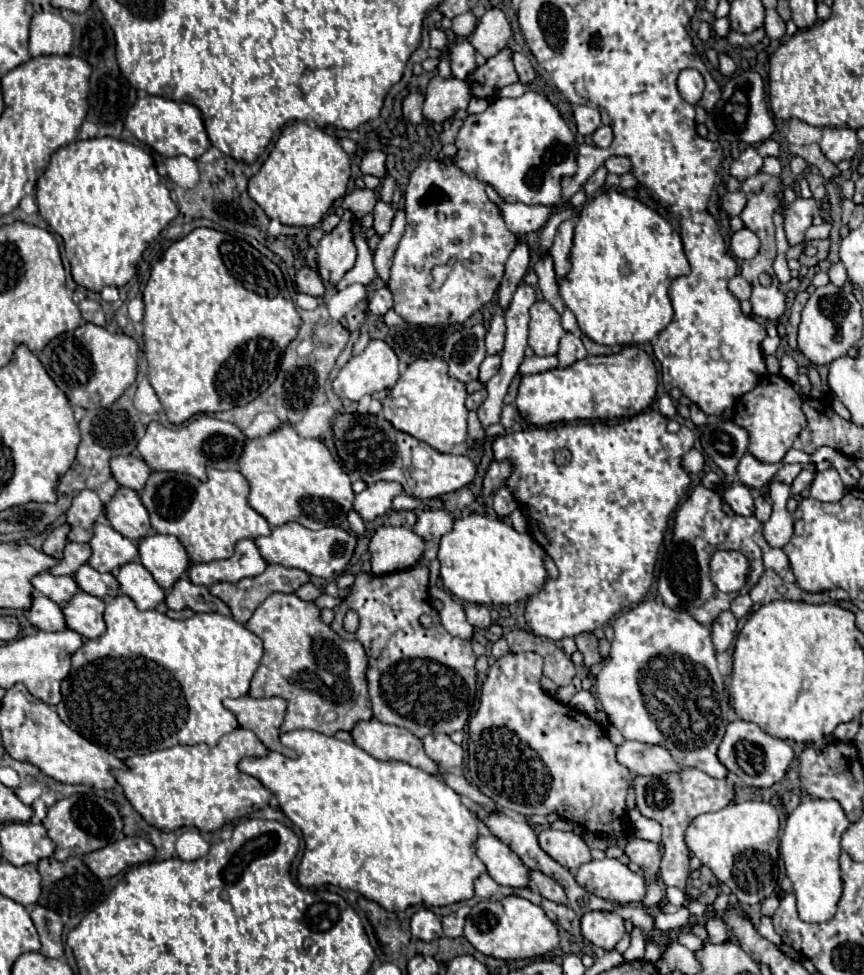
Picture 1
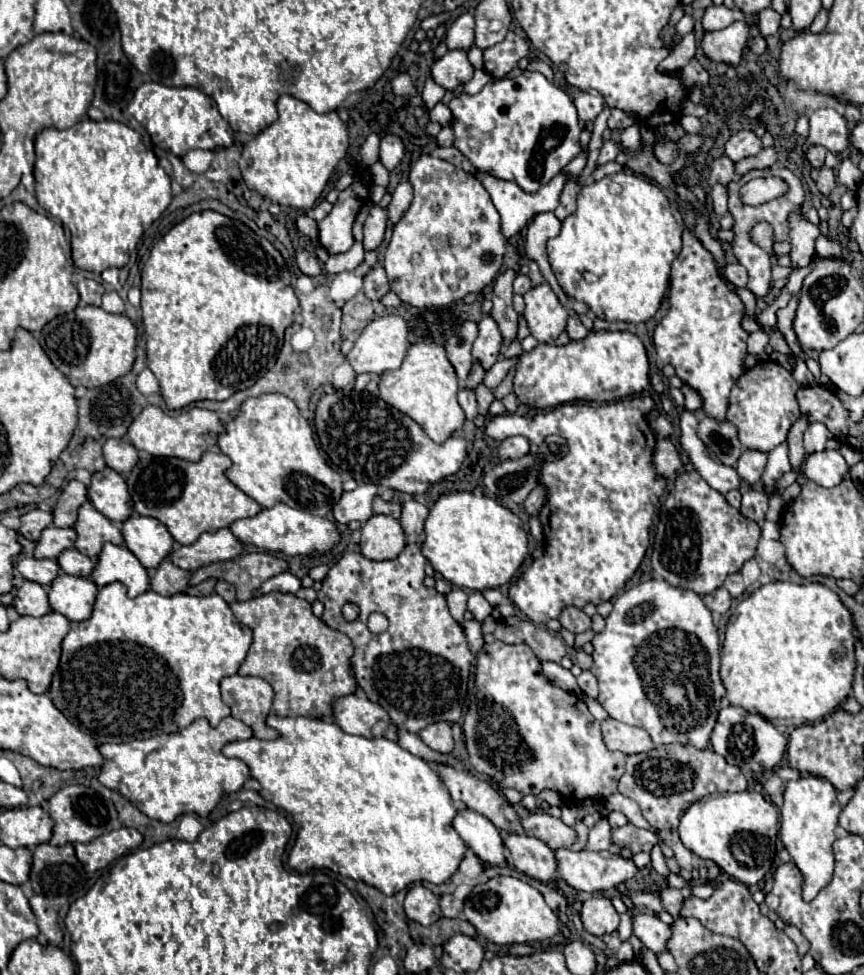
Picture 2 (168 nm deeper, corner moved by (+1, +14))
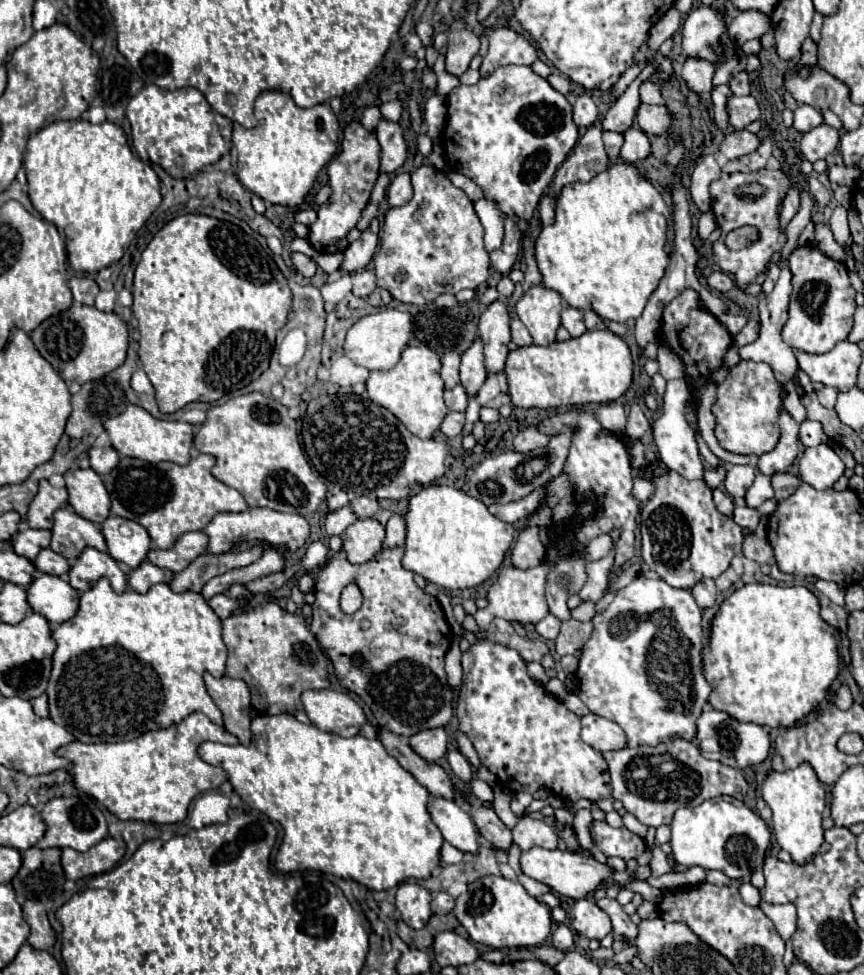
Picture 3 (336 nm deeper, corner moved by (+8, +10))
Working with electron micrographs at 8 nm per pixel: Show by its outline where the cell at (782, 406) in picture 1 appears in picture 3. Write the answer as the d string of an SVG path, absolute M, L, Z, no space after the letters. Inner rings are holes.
M740 360L730 368L730 374L716 388L716 402L712 404L712 414L716 418L714 434L720 446L734 454L766 454L770 452L778 438L778 410L782 404L780 398L782 386L776 382L774 372L764 362Z

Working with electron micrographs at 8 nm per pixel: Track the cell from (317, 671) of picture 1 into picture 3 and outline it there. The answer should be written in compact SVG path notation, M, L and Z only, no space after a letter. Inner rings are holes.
M268 602L234 612L222 624L222 638L228 648L226 676L240 678L248 684L252 706L260 714L294 714L302 710L300 694L304 690L330 686L326 656L302 616L288 614L278 604Z

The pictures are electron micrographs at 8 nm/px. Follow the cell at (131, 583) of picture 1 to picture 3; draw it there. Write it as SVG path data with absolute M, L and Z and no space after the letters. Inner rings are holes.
M84 548L68 572L68 584L74 590L84 592L88 590L88 586L96 584L96 578L102 576L110 580L110 586L116 592L124 592L128 586L126 572L118 566L118 562L110 554L98 552L96 548Z

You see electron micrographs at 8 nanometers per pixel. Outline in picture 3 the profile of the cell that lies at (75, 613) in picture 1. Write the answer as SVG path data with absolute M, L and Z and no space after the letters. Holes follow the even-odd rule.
M36 574L26 588L26 600L30 608L42 614L50 624L64 622L76 614L78 592L68 586L66 580L50 574Z

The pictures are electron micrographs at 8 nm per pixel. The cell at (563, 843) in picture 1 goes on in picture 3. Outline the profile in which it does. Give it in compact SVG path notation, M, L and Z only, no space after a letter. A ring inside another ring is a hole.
M530 816L518 820L518 824L512 828L512 838L514 844L520 846L520 850L530 850L532 846L554 850L558 842L556 832L544 820L534 820Z

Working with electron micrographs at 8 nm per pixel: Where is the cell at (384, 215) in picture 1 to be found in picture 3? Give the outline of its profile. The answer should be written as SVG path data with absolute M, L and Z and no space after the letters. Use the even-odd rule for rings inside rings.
M372 230L362 232L360 240L356 240L354 244L350 244L342 252L344 260L342 260L340 270L344 270L344 272L356 272L356 270L364 268L372 260L372 256L376 252L376 246L378 246L378 236Z

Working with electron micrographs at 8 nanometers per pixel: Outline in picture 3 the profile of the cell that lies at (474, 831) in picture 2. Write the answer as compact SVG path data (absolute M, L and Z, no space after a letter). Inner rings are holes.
M432 796L428 800L428 814L442 832L444 840L448 840L454 848L462 852L478 850L478 830L472 818L454 800Z

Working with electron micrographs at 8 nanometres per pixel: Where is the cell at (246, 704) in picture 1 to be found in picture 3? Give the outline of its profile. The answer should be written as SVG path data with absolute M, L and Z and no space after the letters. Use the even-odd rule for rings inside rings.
M204 674L206 690L224 714L224 728L242 744L250 744L250 692L244 680Z

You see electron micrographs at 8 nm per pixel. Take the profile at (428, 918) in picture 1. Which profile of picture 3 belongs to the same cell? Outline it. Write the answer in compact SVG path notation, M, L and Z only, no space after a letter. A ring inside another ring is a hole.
M402 882L396 890L396 908L402 914L402 920L412 928L424 928L430 912L432 896L426 888L416 882Z

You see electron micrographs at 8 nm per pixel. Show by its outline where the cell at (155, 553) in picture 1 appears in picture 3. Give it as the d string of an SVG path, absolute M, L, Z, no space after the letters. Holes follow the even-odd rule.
M108 516L102 522L102 534L108 554L128 568L136 568L146 558L152 544L148 532L138 522L120 516Z

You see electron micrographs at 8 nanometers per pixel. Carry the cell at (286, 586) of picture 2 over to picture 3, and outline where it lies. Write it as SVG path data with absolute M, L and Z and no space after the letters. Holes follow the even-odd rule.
M216 594L216 596L212 596L212 598L208 600L208 606L224 620L224 618L228 618L234 610L240 608L240 602L238 602L238 600L232 600L232 598L224 596L224 594Z

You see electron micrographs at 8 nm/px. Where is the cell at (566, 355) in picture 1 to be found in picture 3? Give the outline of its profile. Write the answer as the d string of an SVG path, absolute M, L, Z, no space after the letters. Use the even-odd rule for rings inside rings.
M566 308L562 312L562 326L570 332L570 336L580 336L586 332L584 312L578 308Z

